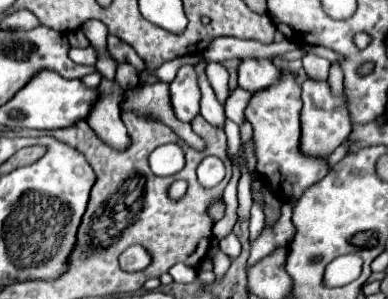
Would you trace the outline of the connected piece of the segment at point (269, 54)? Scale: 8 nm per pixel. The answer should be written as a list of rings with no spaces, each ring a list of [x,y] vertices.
[[[220,37],[214,39],[208,49],[204,51],[204,57],[208,61],[222,63],[226,59],[242,59],[242,57],[272,58],[298,48],[298,45],[284,39],[279,43],[264,45],[260,41],[242,41],[234,37]]]

